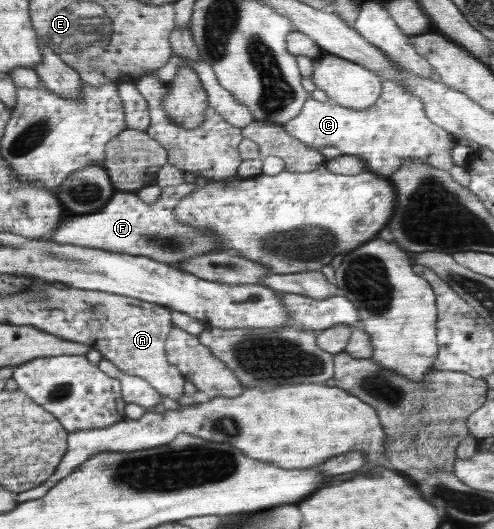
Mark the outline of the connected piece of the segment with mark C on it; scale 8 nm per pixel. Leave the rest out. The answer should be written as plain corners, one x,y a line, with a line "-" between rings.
381,79
381,83
380,97
365,110
350,109
330,99
320,102
309,96
297,116
283,127
291,138
311,148
321,150
333,146
343,155
359,157
364,160
366,170
386,179
409,159
448,171
454,165
451,151
457,142
453,136
425,114
420,98
413,96
406,86
387,79

